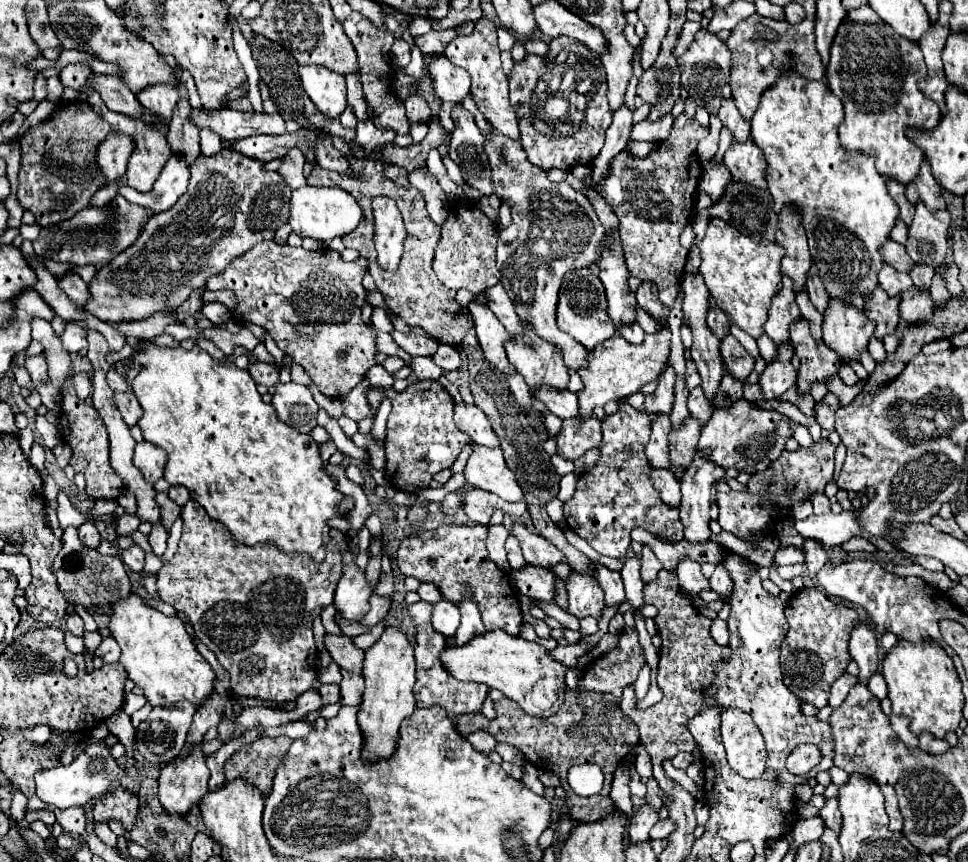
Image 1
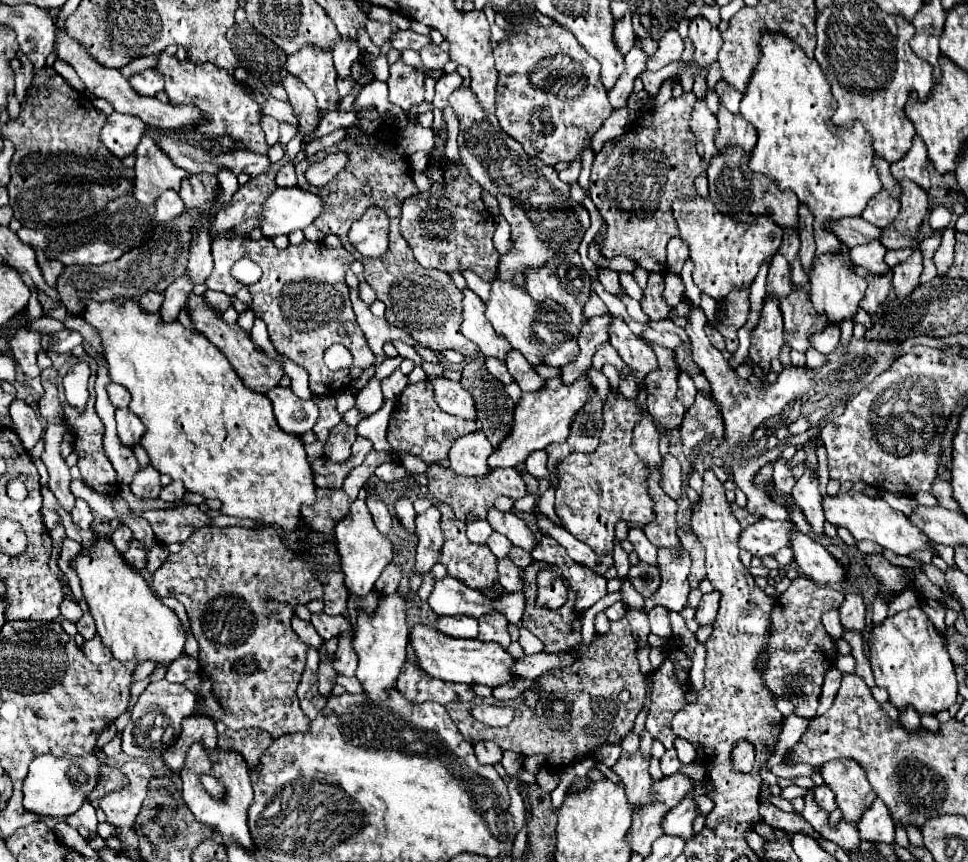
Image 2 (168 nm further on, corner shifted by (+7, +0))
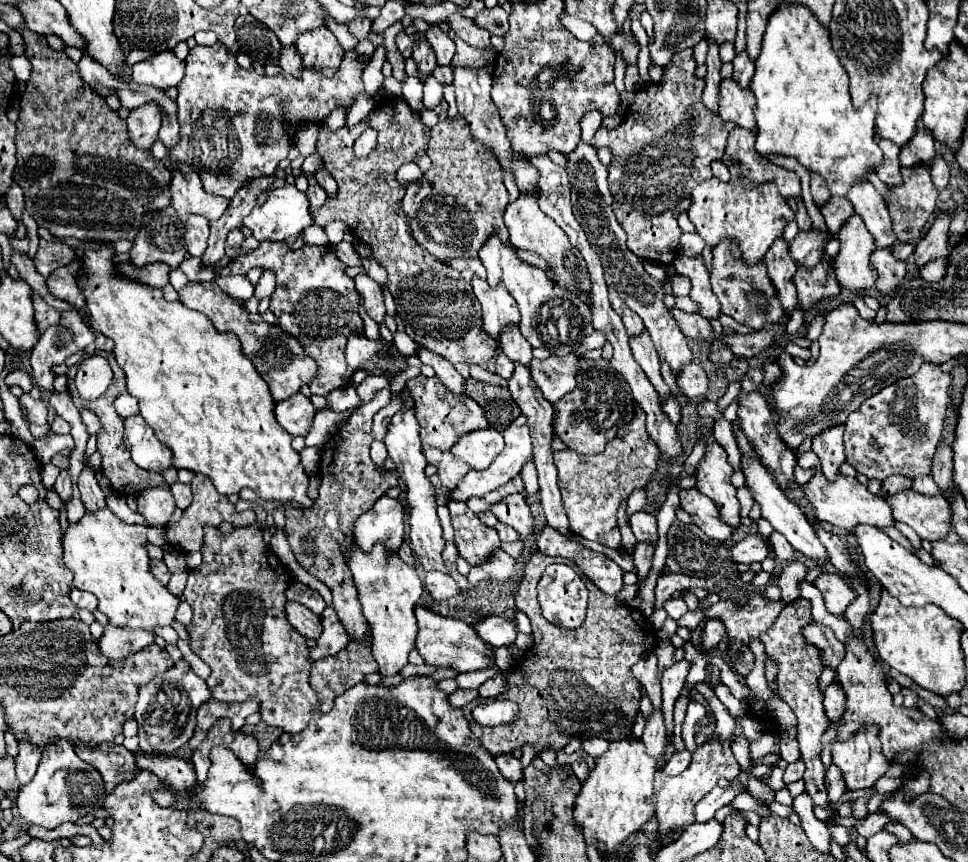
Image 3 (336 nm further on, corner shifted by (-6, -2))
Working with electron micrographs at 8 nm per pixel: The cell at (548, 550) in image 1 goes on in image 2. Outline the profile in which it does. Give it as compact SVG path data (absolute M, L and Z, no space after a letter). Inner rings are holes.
M490 507L488 523L494 527L494 531L506 535L512 541L512 545L522 547L524 551L534 551L534 547L538 545L534 533L528 529L528 525L522 519L518 519L512 511L502 513L502 511Z

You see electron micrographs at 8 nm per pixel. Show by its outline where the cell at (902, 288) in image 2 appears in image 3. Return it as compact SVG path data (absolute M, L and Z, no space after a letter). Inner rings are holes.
M941 213L931 229L927 231L927 235L917 243L915 247L915 263L917 267L937 259L937 257L947 257L949 247L947 247L947 233L949 233L949 223L951 223L951 215L949 213Z

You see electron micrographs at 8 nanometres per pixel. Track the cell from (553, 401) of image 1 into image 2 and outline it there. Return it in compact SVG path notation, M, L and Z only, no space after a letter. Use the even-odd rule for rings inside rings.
M512 349L508 353L506 367L524 393L534 393L544 389L544 379L534 371L534 367L530 367L530 363L526 363L526 359L522 359L522 355L518 355L518 351Z

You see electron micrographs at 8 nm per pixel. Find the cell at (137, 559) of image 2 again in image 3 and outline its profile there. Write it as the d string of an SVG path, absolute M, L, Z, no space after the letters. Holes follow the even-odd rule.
M151 561L151 573L153 573L153 577L159 579L163 585L167 585L169 579L171 579L171 573L169 573L169 569L167 569L167 565L165 565L163 561Z

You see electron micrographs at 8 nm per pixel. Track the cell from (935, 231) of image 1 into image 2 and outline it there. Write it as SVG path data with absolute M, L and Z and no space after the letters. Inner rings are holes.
M908 179L900 183L900 213L896 221L882 231L882 245L886 249L906 249L912 247L920 237L920 227L930 215L930 203L926 191Z

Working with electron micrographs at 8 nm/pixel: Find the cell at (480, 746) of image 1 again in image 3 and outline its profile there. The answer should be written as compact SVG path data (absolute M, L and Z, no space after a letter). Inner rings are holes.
M503 755L503 757L497 757L497 767L501 771L501 775L509 781L509 783L517 783L517 781L523 781L523 767L521 767L521 761L513 755Z

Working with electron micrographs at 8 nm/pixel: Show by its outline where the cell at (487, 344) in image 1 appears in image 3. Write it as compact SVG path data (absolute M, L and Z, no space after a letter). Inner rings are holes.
M477 275L471 281L473 291L479 299L479 303L483 305L483 329L495 339L499 341L501 331L509 325L509 323L517 323L519 321L519 309L515 299L511 297L511 293L505 289L503 283L499 283L497 287L491 287L487 281L479 279Z

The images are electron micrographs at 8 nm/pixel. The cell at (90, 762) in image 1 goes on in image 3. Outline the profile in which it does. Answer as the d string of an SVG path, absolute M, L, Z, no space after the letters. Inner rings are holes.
M55 739L51 745L43 749L43 759L39 763L39 769L35 777L19 789L15 805L25 823L55 829L61 823L67 821L75 823L77 819L95 813L97 809L101 809L103 797L105 797L105 785L101 773L95 771L85 761L81 761L75 755L71 743L67 743L65 739Z

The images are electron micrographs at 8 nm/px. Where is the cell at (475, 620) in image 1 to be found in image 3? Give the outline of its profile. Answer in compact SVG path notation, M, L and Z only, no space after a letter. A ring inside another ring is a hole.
M431 571L425 575L425 587L437 601L449 599L449 597L455 597L461 593L459 585L451 579L451 575L439 573L439 571Z

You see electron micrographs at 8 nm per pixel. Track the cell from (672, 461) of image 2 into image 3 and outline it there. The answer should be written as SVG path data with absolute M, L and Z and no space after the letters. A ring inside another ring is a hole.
M697 489L681 491L679 497L681 497L681 507L691 515L693 523L703 529L703 533L707 533L709 537L719 539L723 543L733 539L735 529L721 519L717 505L709 497L701 495Z

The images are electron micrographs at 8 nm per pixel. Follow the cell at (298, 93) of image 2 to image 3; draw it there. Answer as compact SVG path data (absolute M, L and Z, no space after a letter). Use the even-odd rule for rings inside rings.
M295 45L291 47L281 47L281 57L279 57L279 63L285 71L289 73L297 73L301 69L301 57L299 57L299 51L295 49Z

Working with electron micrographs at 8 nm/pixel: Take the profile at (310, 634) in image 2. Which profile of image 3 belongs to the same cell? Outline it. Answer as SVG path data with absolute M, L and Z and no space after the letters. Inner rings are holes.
M287 601L285 603L285 615L287 615L287 621L303 635L303 637L309 637L309 639L317 639L319 633L321 633L321 621L319 617L307 609L305 605L301 603L295 603L295 601Z

